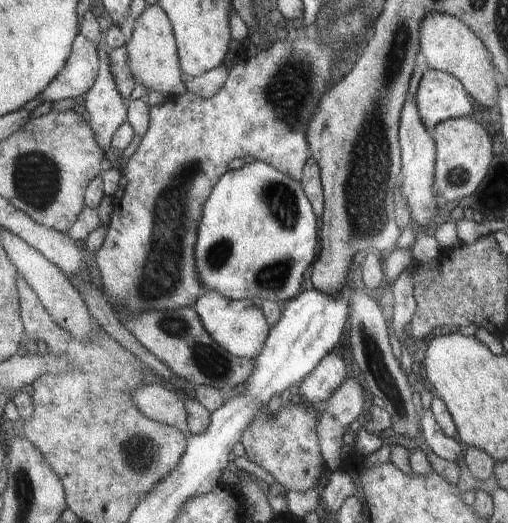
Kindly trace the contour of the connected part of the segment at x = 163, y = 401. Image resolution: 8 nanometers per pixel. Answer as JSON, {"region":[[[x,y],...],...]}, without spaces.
{"region":[[[143,383],[131,391],[133,403],[154,421],[167,424],[183,431],[189,436],[189,413],[186,412],[185,403],[179,399],[175,391],[163,385]]]}

